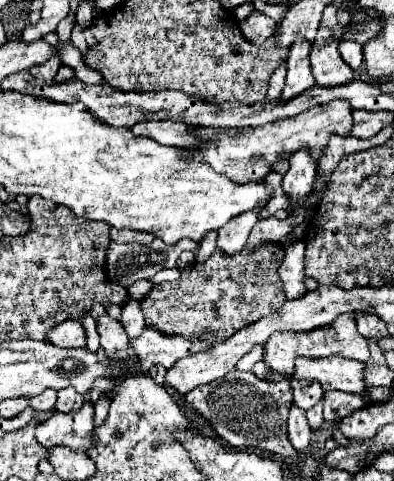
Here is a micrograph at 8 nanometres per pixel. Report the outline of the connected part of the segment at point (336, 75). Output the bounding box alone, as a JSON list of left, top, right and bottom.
[311,41,353,87]

